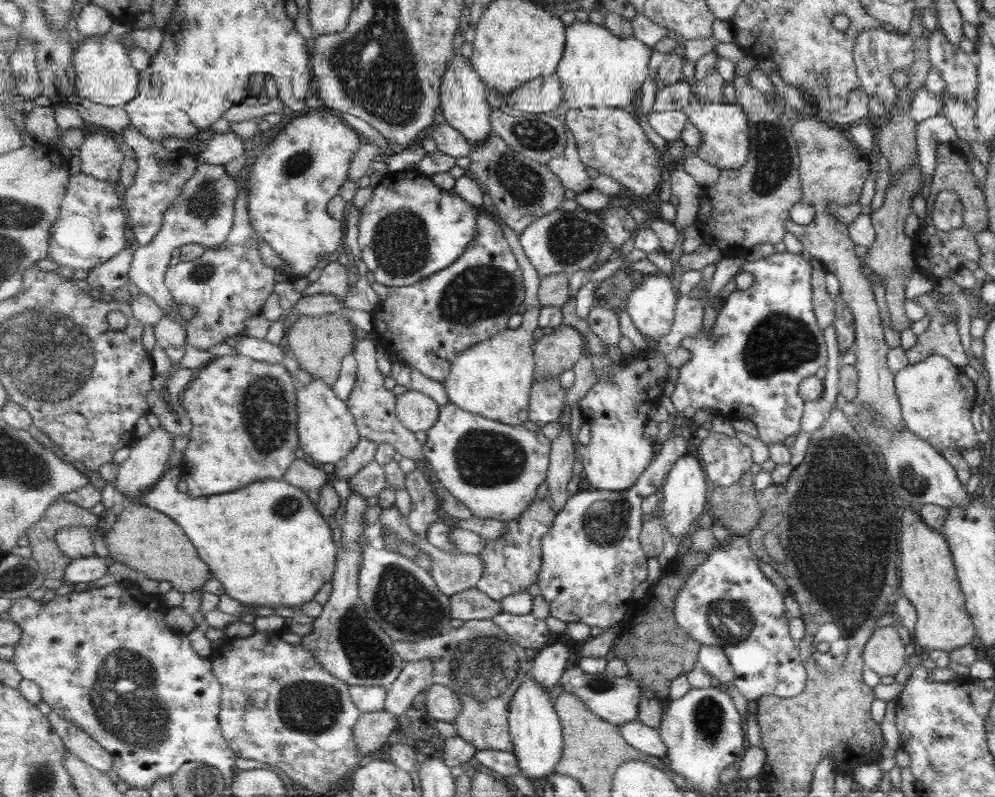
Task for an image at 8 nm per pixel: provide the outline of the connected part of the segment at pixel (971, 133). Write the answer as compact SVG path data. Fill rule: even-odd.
M954 98L952 104L942 105L940 115L951 124L955 130L956 140L963 142L975 142L977 140L976 125L974 124L975 106L964 102L960 98Z

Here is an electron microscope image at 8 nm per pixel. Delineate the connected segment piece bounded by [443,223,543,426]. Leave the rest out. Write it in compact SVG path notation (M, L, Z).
M507 223L501 224L501 228L504 229L504 235L511 244L518 264L524 272L524 287L528 299L525 304L523 324L519 328L508 328L501 331L490 340L485 340L456 355L456 359L452 362L452 371L443 383L450 402L459 408L489 417L491 420L501 421L503 424L523 426L530 420L530 396L536 379L534 377L536 373L534 343L539 336L540 326L538 324L543 308L538 295L542 277L526 256L520 235Z

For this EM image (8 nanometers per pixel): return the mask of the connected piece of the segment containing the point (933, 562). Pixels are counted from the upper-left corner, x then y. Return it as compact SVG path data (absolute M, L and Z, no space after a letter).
M909 505L907 509L903 511L903 517L901 518L900 526L900 562L899 566L899 588L903 597L909 600L911 606L916 611L916 621L913 629L912 643L919 645L921 650L942 650L946 653L955 650L966 644L974 644L975 634L972 622L965 609L965 602L961 588L956 577L955 567L947 546L945 538L939 531L931 529L921 521L919 513L911 511L912 506Z

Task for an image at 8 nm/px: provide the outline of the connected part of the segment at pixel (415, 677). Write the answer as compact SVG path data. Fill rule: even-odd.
M431 659L406 661L404 671L399 678L389 685L386 705L391 714L399 718L402 714L409 713L410 706L418 694L429 688L434 673L434 664Z

